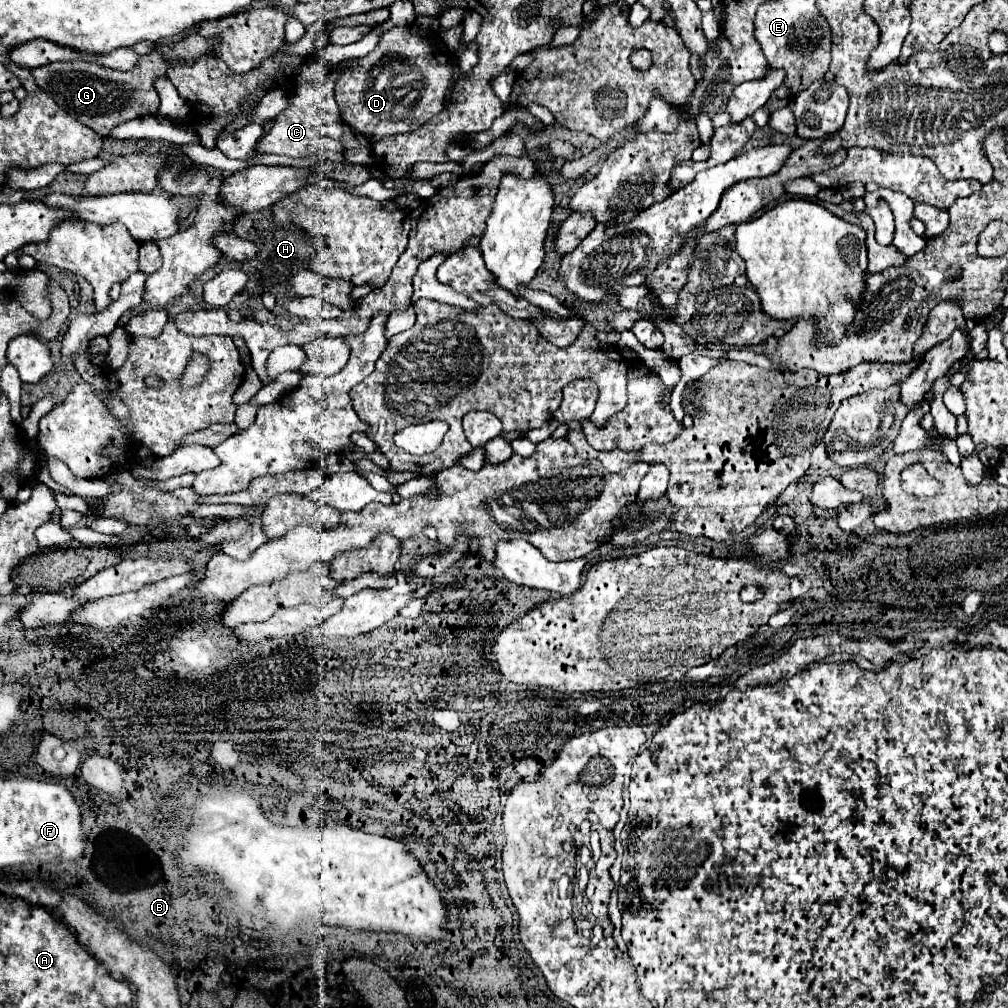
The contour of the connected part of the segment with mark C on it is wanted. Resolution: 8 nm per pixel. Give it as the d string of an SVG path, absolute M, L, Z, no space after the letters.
M340 62L328 70L328 76L324 82L300 84L292 96L290 108L286 108L282 114L276 116L272 128L258 142L256 150L266 152L266 154L282 154L282 156L290 156L290 158L306 158L306 156L312 156L322 150L322 142L320 142L322 136L330 136L330 138L338 140L342 136L342 128L340 128L342 118L340 118L338 104L334 100L334 86L336 86L338 78L342 76L342 72L346 72L346 66Z

